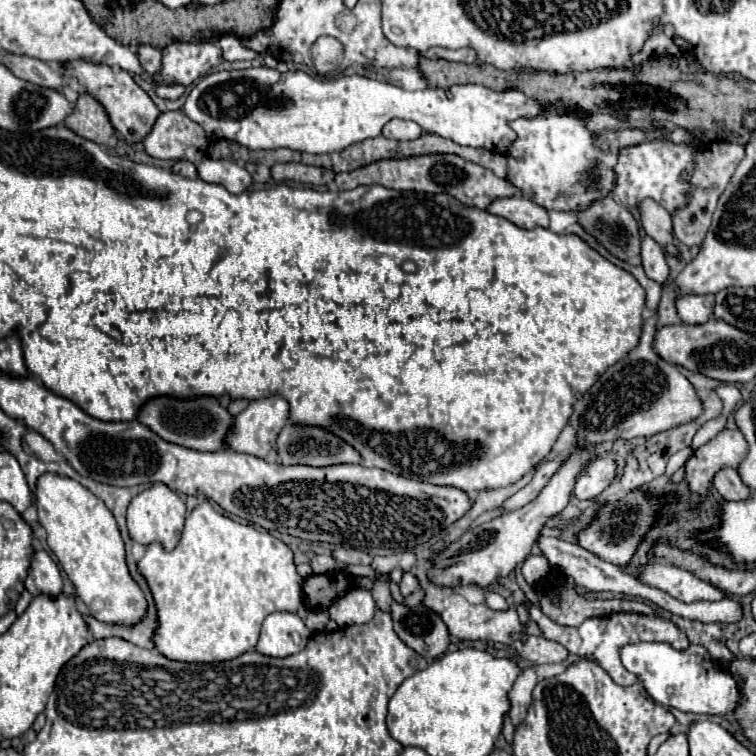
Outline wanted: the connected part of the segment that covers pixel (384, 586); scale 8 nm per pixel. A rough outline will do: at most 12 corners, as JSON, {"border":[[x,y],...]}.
{"border":[[376,582],[376,606],[392,612],[400,640],[426,660],[442,656],[450,634],[426,606],[392,600],[388,582]]}

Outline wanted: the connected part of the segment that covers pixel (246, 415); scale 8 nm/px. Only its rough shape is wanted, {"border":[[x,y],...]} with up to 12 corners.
{"border":[[280,396],[254,400],[234,418],[226,450],[266,458],[288,422]]}

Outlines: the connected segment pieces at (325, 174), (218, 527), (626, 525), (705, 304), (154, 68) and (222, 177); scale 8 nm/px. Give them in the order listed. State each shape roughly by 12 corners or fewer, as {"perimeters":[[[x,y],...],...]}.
{"perimeters":[[[274,164],[276,182],[330,184],[334,172],[306,164]],[[208,500],[138,562],[158,652],[215,663],[304,600],[294,552]],[[674,492],[604,504],[576,542],[626,568]],[[714,294],[678,296],[678,316],[704,324],[714,316]],[[140,46],[138,58],[148,74],[162,68],[162,52]],[[204,158],[196,168],[204,182],[240,194],[252,184],[234,160]]]}

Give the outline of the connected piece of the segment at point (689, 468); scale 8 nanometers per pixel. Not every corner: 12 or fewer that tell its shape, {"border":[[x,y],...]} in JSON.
{"border":[[722,430],[686,464],[692,492],[712,476],[736,468],[748,444],[740,430]]}

